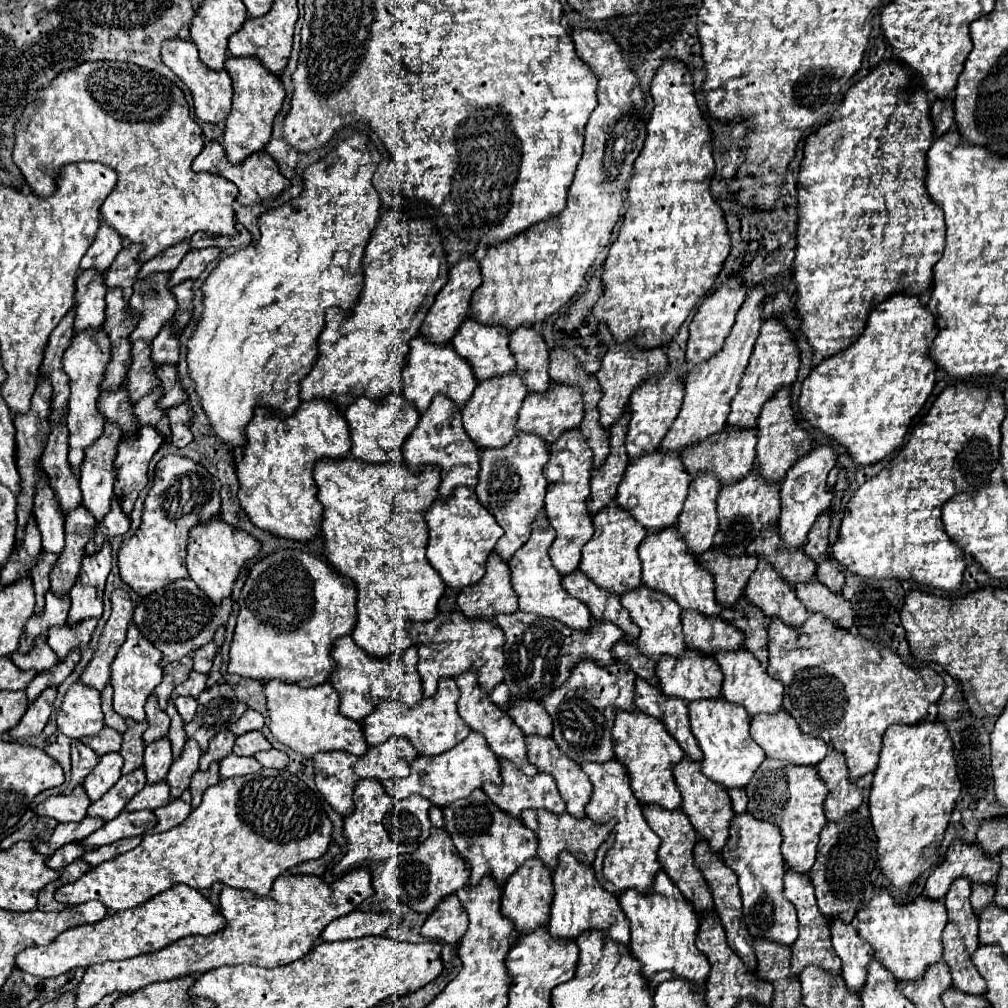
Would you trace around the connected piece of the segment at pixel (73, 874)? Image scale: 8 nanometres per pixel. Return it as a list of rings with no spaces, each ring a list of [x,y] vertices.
[[[77,859],[61,871],[61,883],[73,883],[87,871],[89,871],[89,863],[85,863],[83,859]]]

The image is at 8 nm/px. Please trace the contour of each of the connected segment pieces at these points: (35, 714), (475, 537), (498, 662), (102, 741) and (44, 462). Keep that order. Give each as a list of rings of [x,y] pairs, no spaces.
[[[47,687],[33,703],[29,703],[29,709],[23,715],[23,719],[9,731],[11,737],[25,739],[25,737],[39,735],[53,711],[53,705],[51,705],[53,701],[55,701],[55,687]]]
[[[457,487],[457,491],[453,491],[453,499],[437,497],[425,511],[425,519],[429,527],[427,559],[439,571],[441,579],[453,589],[463,589],[477,583],[485,575],[487,557],[495,549],[495,543],[501,539],[503,529],[495,517],[477,501],[475,491]]]
[[[455,611],[455,613],[451,614],[438,612],[437,617],[429,622],[412,622],[407,631],[409,635],[426,634],[429,636],[425,643],[417,645],[417,653],[419,653],[417,671],[421,675],[423,695],[425,697],[433,697],[435,695],[437,681],[441,677],[457,677],[463,671],[471,669],[471,665],[477,659],[485,661],[477,669],[479,687],[483,691],[491,691],[493,687],[497,687],[497,683],[503,681],[503,665],[505,665],[503,645],[505,645],[505,635],[495,625],[495,621],[493,623],[469,623],[469,619],[465,619],[465,615],[461,615],[461,611]]]
[[[103,727],[97,735],[93,735],[89,739],[83,739],[83,743],[89,745],[97,755],[105,755],[105,753],[111,753],[111,751],[119,751],[121,741],[123,741],[121,733],[117,733],[111,727]]]
[[[65,413],[59,421],[49,419],[49,427],[49,447],[45,447],[45,455],[41,455],[41,467],[49,475],[51,489],[57,493],[63,513],[67,513],[81,503],[81,489],[77,487],[77,475],[73,475],[67,461]]]

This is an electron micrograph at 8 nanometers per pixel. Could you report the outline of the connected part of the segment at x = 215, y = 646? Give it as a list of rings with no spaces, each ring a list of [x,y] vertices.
[[[219,629],[219,633],[215,633],[215,639],[209,641],[205,647],[199,647],[195,653],[193,653],[193,669],[199,671],[199,673],[209,673],[211,669],[211,663],[213,663],[213,657],[215,653],[219,651],[221,643],[223,643],[223,629]]]

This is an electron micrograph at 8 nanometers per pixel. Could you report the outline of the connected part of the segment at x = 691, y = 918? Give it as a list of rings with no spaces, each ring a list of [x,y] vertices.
[[[665,871],[657,873],[653,889],[647,895],[623,891],[619,895],[619,903],[631,921],[631,951],[645,965],[643,975],[651,989],[655,989],[665,979],[677,977],[685,977],[695,985],[705,983],[705,975],[709,975],[711,967],[705,955],[695,947],[699,917],[693,911],[693,905],[681,897],[681,891],[677,891],[677,885],[673,885]]]

